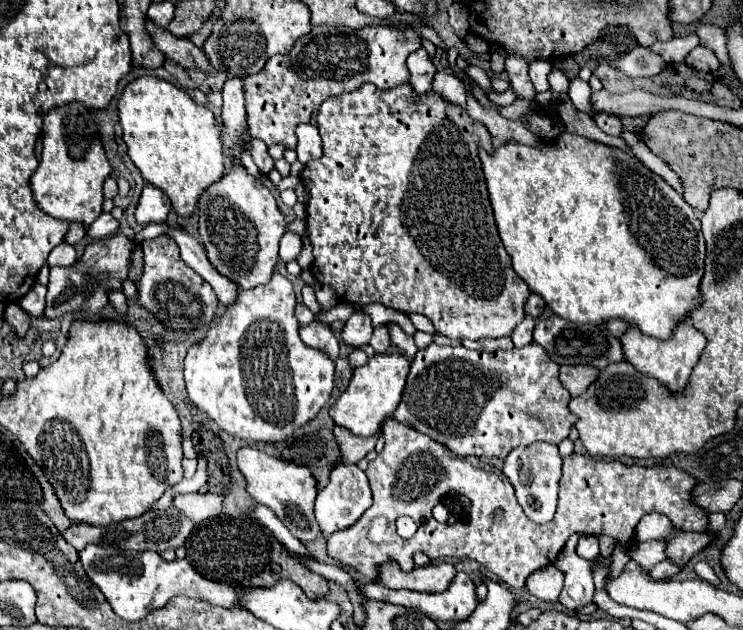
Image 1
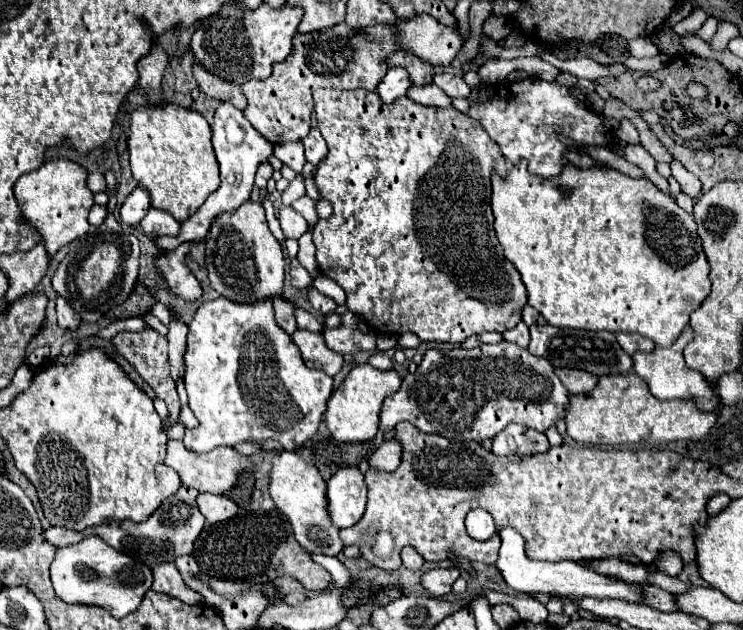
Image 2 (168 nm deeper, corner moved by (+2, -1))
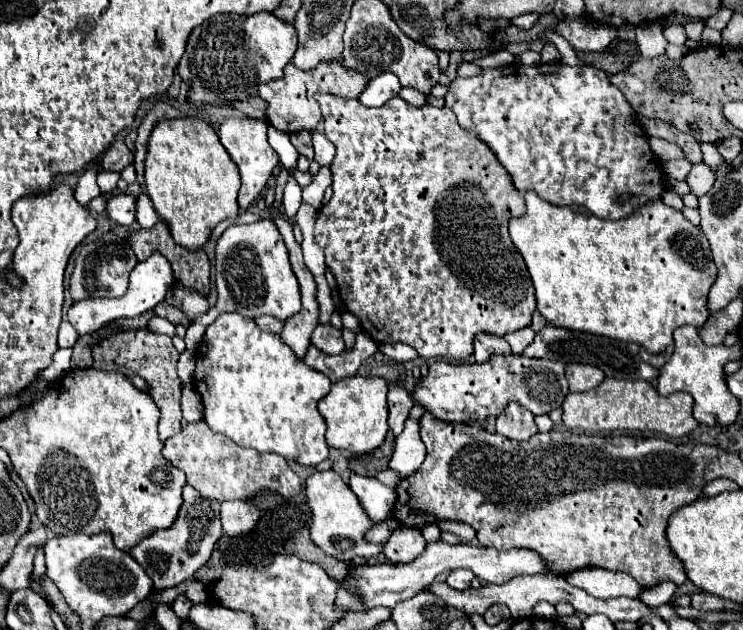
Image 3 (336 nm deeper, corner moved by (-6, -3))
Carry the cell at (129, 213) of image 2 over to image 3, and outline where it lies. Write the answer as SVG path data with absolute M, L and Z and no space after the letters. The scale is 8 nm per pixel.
M126 193L112 195L108 199L108 217L120 225L130 227L136 223L136 205L138 199L134 195L126 195Z

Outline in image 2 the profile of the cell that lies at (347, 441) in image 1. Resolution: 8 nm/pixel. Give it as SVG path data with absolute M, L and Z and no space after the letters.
M500 341L470 351L462 347L448 353L430 349L416 373L408 373L400 389L384 401L380 429L390 431L396 423L410 421L424 433L436 433L452 441L484 441L508 423L546 431L564 417L566 403L568 391L556 377L554 367L518 345Z

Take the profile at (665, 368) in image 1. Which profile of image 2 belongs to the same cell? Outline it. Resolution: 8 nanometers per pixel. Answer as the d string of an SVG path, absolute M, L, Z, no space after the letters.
M686 327L680 337L674 341L672 347L662 349L658 347L654 353L646 355L646 353L634 353L634 371L648 383L650 393L656 399L690 399L696 403L698 409L702 411L716 411L720 407L720 395L716 393L716 389L712 387L712 383L700 373L700 371L692 371L682 357L684 347L690 343L692 339L692 327Z

